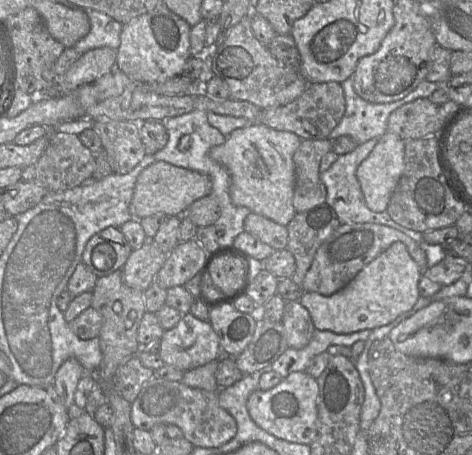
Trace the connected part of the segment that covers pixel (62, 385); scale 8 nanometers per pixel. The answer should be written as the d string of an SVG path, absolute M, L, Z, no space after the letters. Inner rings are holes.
M69 358L63 362L55 375L53 387L67 409L70 419L86 413L76 405L74 398L77 385L85 373L78 360Z

